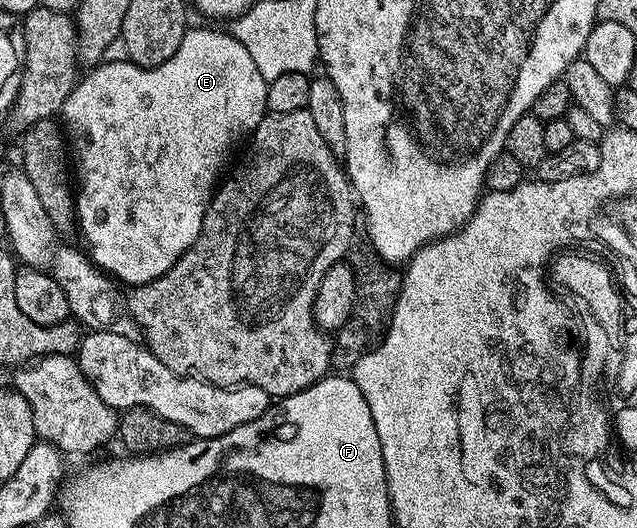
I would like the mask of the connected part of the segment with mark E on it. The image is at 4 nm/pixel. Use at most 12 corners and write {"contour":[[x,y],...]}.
{"contour":[[232,32],[61,109],[88,257],[129,288],[203,228],[269,83]]}

